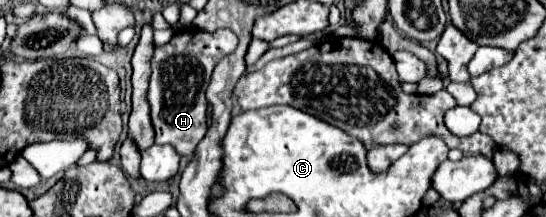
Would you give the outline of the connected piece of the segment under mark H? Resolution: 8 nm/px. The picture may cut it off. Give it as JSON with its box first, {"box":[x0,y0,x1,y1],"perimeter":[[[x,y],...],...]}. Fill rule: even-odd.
{"box":[148,28,238,156],"perimeter":[[[220,28],[216,32],[182,32],[176,34],[166,46],[156,46],[152,56],[152,78],[148,88],[148,102],[152,108],[152,124],[158,144],[170,144],[180,156],[194,154],[198,142],[206,134],[206,86],[214,66],[230,54],[238,44],[232,30]]]}

